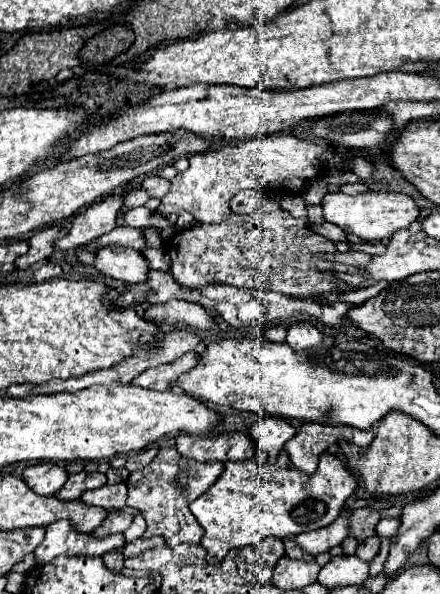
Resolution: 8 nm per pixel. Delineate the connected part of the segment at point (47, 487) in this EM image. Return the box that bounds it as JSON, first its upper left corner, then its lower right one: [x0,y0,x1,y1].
[23,463,67,495]

